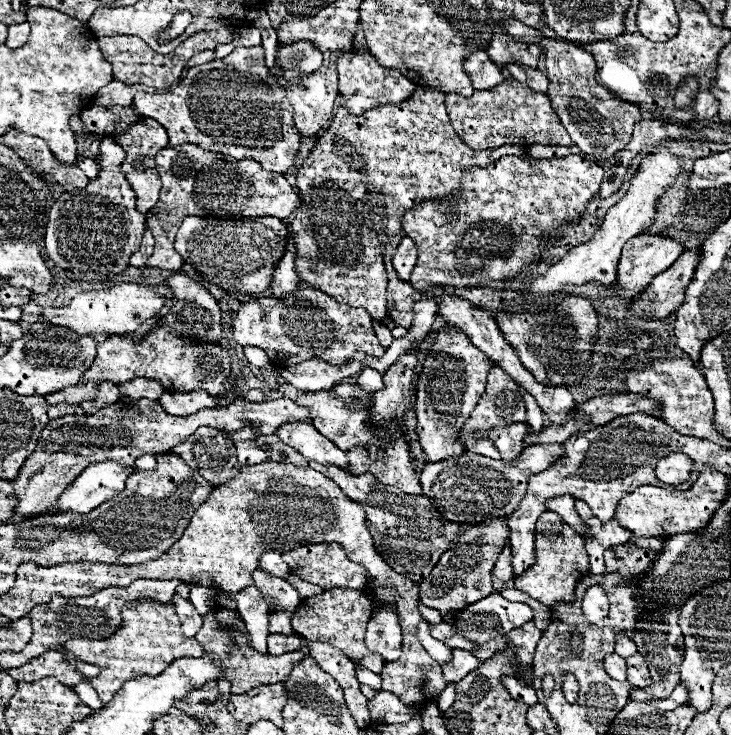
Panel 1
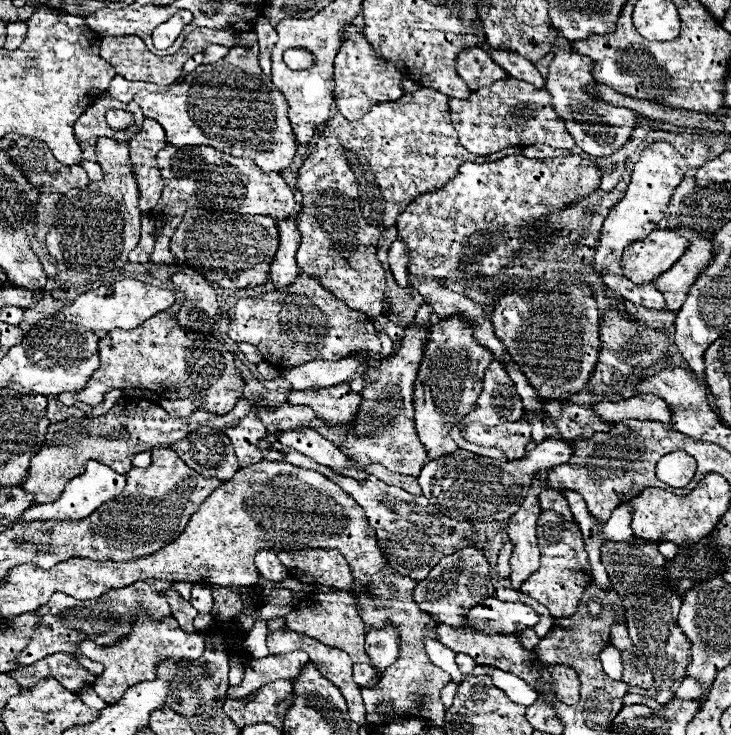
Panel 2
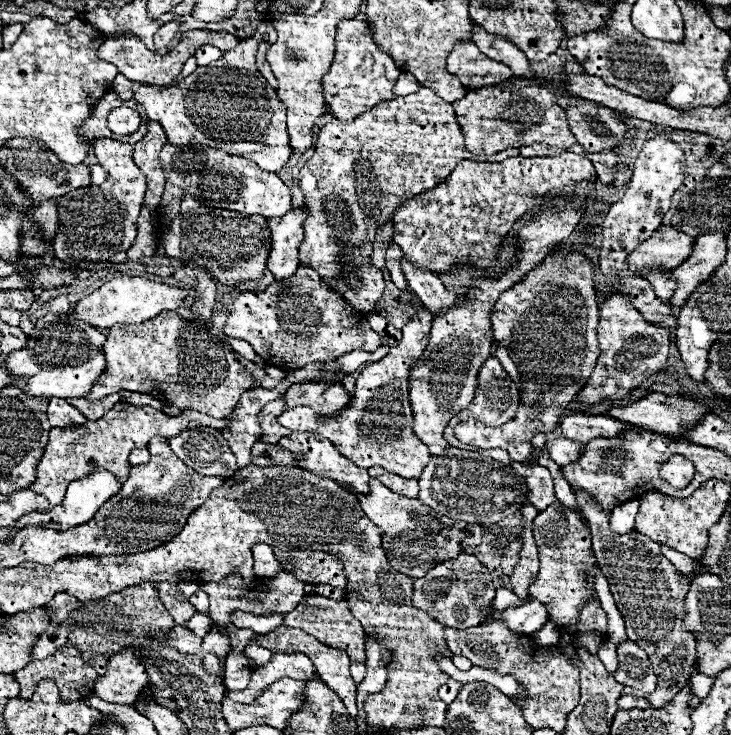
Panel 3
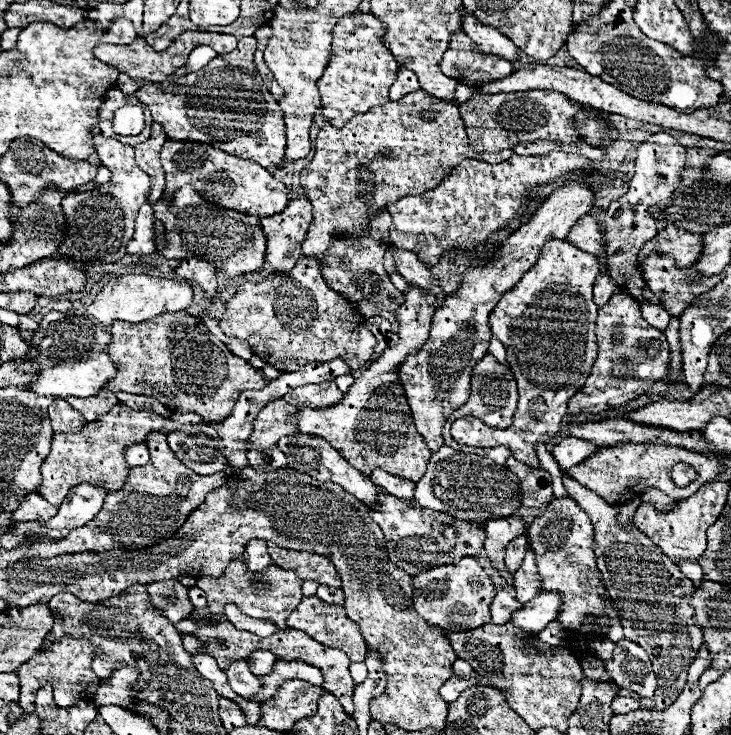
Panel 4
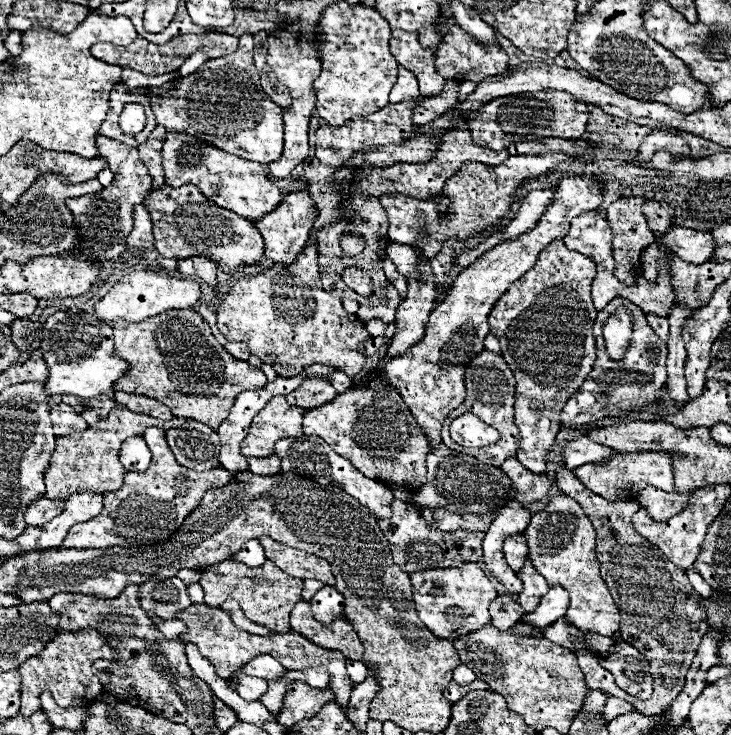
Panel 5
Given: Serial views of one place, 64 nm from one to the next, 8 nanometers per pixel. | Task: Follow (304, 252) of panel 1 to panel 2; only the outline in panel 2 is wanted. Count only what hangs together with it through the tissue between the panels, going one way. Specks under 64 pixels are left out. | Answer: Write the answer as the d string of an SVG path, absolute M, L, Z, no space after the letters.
M420 88L400 96L394 102L380 102L372 106L366 116L354 122L346 120L342 114L334 114L320 132L314 152L298 170L298 188L304 196L302 210L298 214L302 242L296 254L296 262L300 270L314 274L326 290L330 290L350 308L360 310L370 318L380 316L386 290L384 270L376 258L376 242L380 232L396 224L396 216L400 216L402 208L406 208L410 200L444 186L456 174L460 164L500 160L520 152L520 148L504 148L486 158L466 152L450 120L448 98L432 88Z

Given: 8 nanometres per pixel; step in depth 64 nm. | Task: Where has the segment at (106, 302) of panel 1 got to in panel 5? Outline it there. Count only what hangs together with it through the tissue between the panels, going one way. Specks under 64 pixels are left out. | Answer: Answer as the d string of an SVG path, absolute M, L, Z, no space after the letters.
M132 272L132 274L126 274L120 282L116 282L112 286L112 290L98 302L96 310L98 310L98 316L100 320L104 322L110 322L114 318L124 318L124 320L130 320L130 322L142 322L144 318L148 316L156 316L164 310L170 310L170 308L188 308L188 306L194 306L198 302L202 294L202 288L200 284L192 282L192 280L182 280L182 278L174 278L166 272Z

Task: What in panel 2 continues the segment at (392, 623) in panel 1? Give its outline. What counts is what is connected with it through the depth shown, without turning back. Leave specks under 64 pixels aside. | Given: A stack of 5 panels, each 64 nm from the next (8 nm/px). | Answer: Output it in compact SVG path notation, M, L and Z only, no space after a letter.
M392 626L370 630L366 634L366 654L370 656L370 664L376 672L376 682L366 684L362 688L376 688L380 678L384 676L386 668L396 662L398 658L398 632Z

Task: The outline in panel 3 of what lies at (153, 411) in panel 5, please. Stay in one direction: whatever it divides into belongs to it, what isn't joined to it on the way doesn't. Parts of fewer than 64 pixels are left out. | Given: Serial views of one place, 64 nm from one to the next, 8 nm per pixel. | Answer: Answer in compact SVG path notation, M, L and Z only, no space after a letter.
M120 392L120 400L126 400L128 404L134 404L134 406L152 406L152 408L158 408L160 412L164 408L160 400L146 394L136 394L136 392Z

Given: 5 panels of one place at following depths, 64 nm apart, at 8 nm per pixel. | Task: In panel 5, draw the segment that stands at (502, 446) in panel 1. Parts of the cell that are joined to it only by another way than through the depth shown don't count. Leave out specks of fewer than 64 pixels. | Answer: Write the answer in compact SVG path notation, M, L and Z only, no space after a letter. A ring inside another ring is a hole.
M562 240L550 242L538 256L534 268L530 268L520 280L512 282L510 288L498 298L492 312L488 314L490 332L496 334L502 346L502 358L510 364L516 376L516 424L520 428L522 446L516 458L534 474L546 474L548 452L560 430L560 414L566 400L580 388L582 380L592 370L596 358L596 344L592 336L594 316L598 314L590 298L590 280L596 276L596 264L578 254L570 252ZM464 414L464 416L456 418L450 424L450 434L464 448L482 448L482 446L486 446L486 442L498 440L498 432L494 428L488 428L474 414Z

